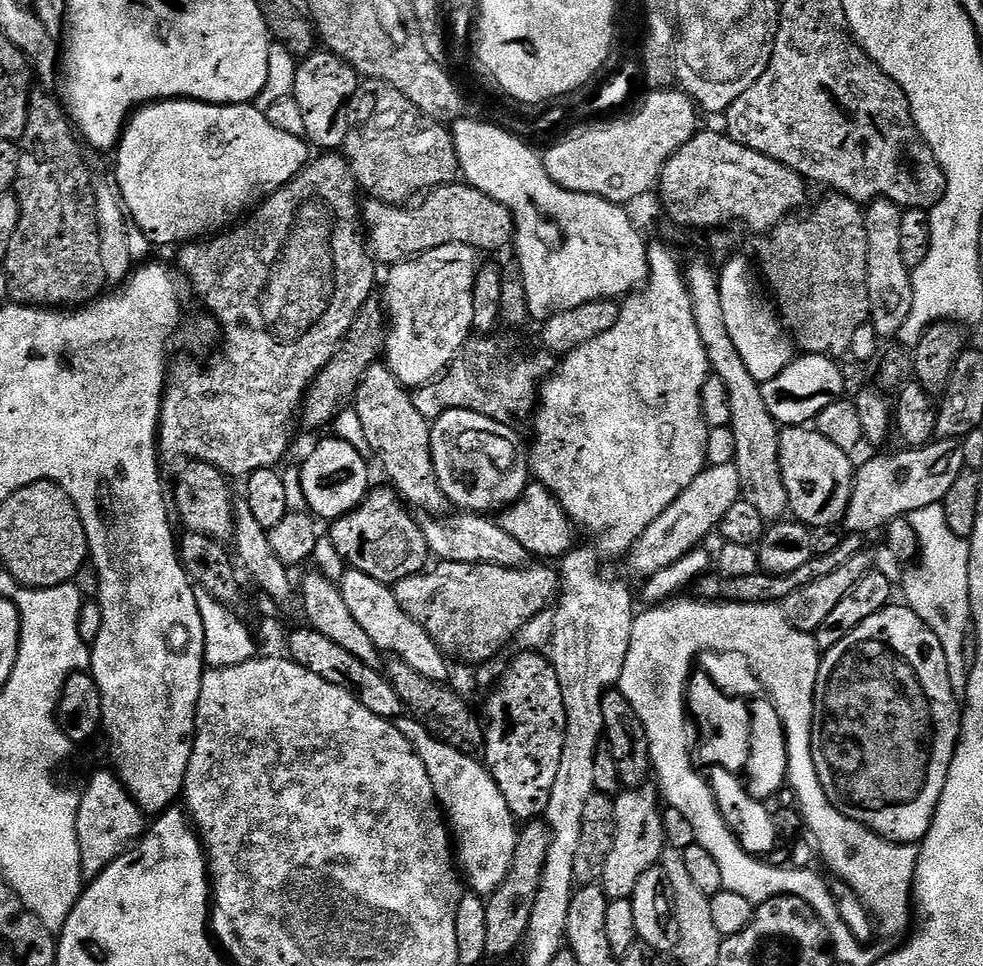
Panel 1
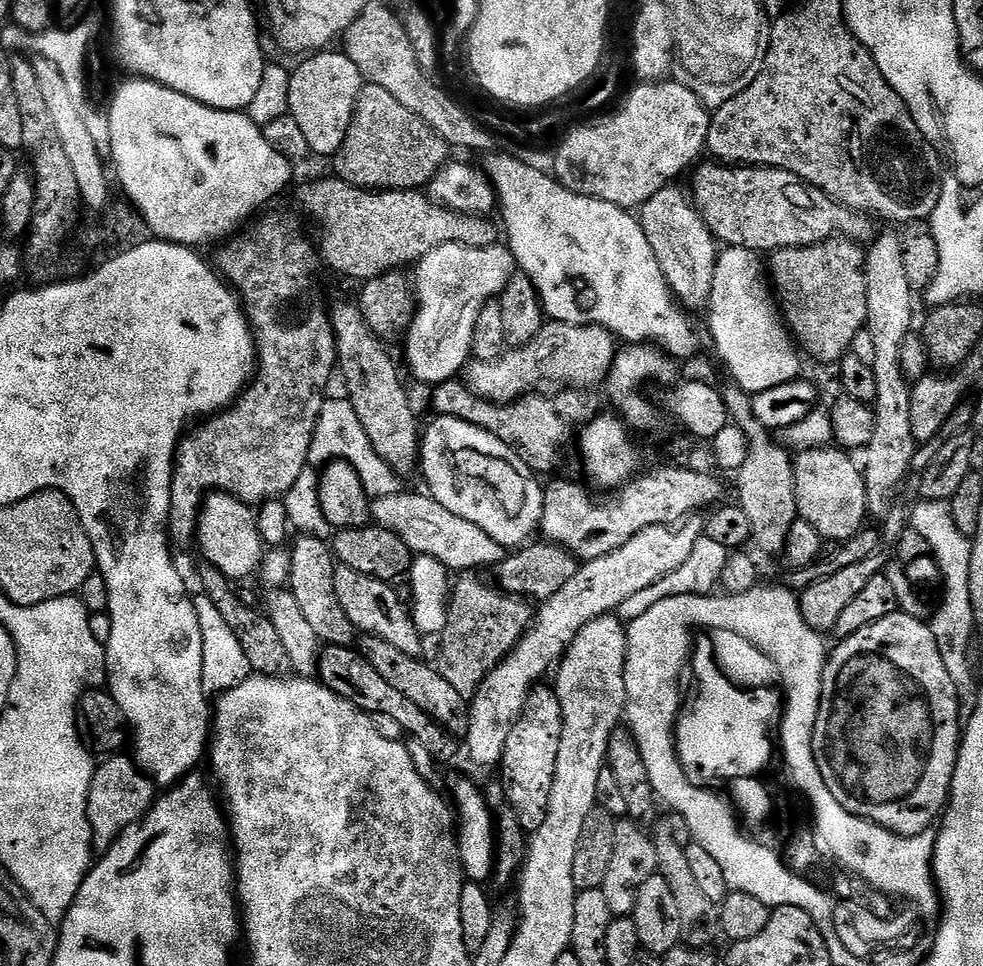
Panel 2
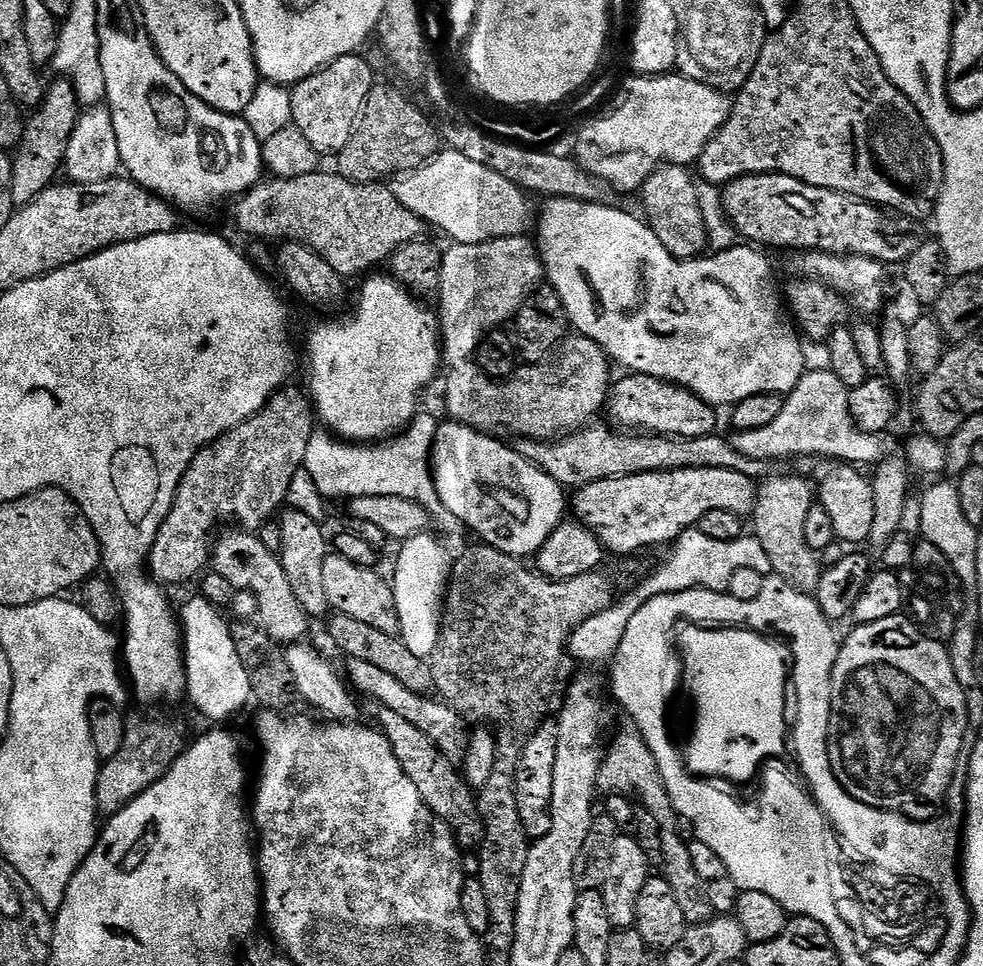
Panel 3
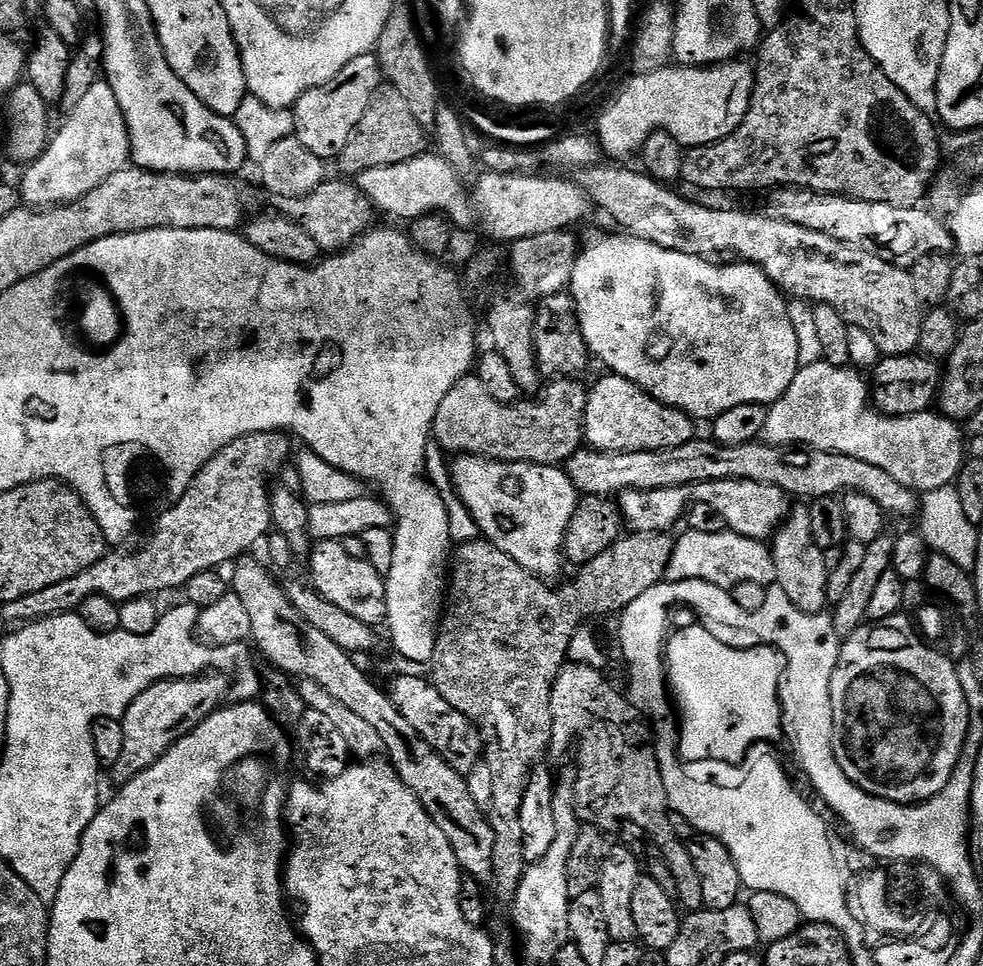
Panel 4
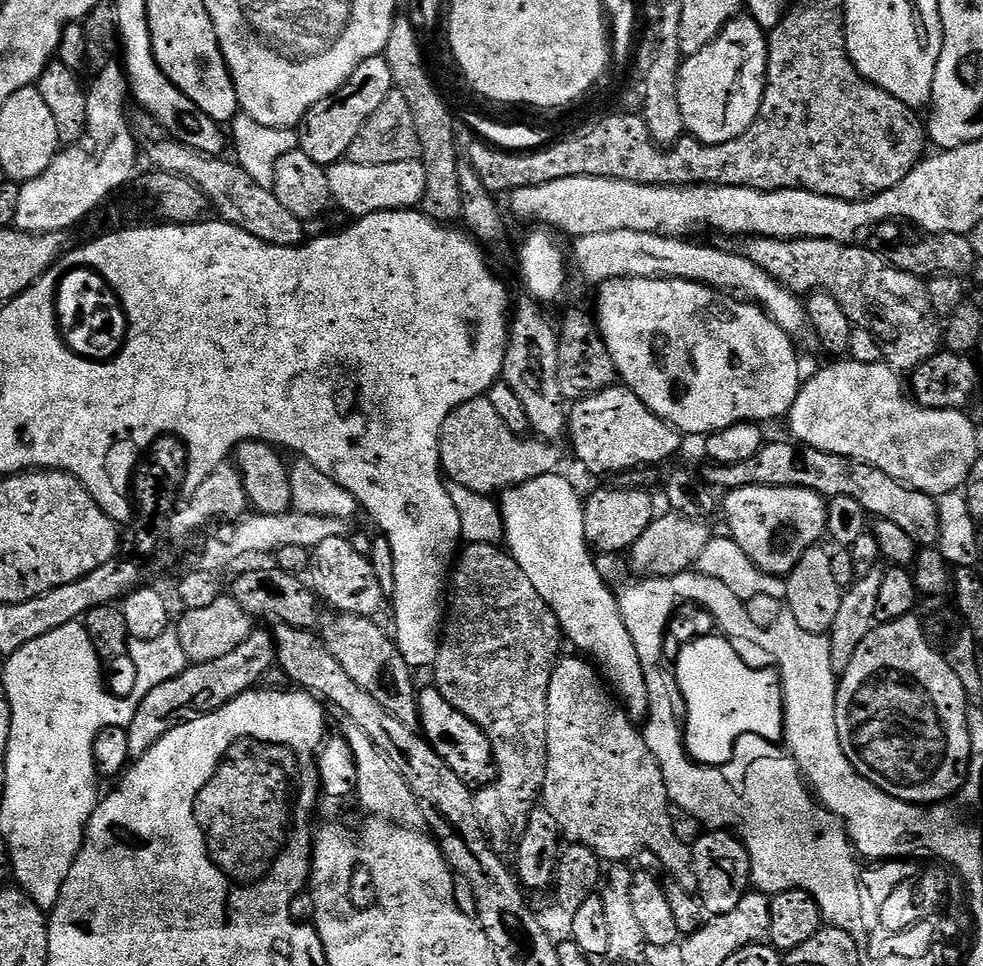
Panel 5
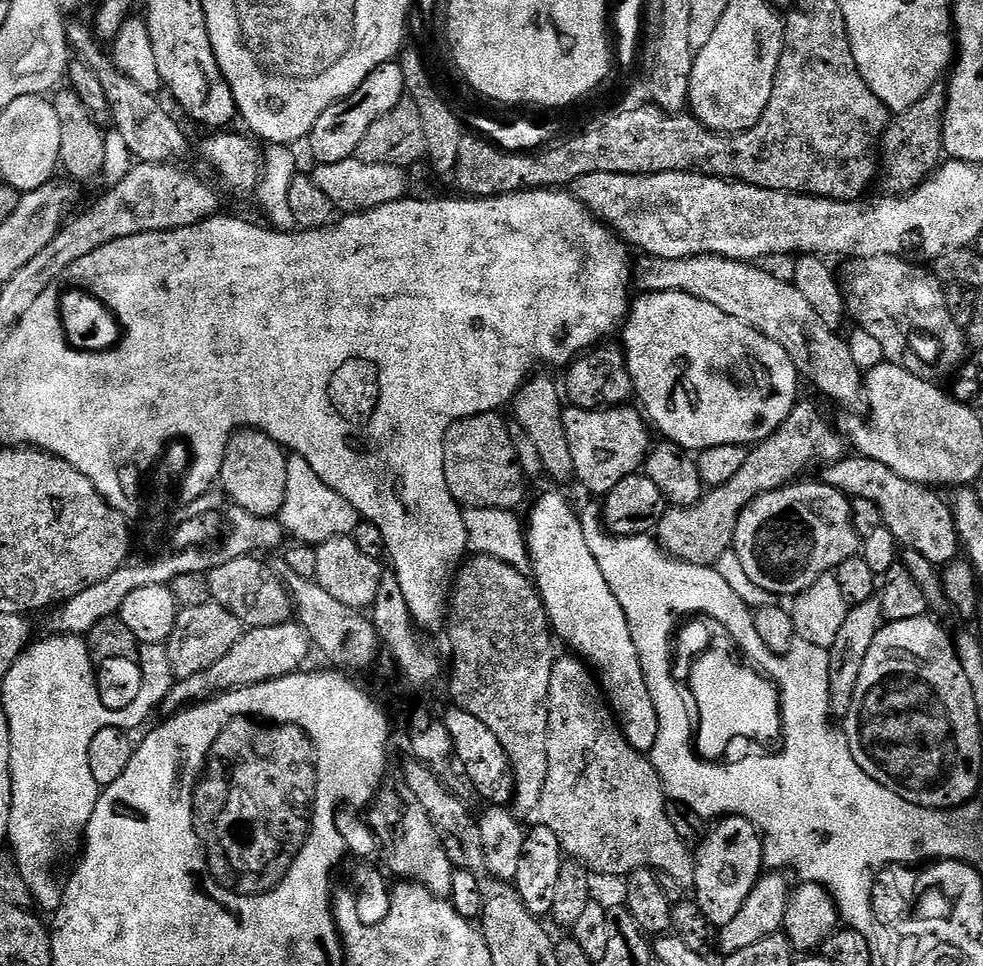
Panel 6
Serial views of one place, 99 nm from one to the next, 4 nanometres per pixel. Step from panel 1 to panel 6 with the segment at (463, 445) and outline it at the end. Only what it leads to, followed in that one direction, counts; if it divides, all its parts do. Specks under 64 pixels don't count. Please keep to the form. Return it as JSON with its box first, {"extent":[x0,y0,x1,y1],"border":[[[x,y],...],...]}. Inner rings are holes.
{"extent":[526,493,658,754],"border":[[[546,493],[533,506],[528,520],[526,516],[526,535],[532,556],[531,575],[536,591],[544,599],[553,633],[559,639],[561,636],[594,673],[626,742],[634,750],[649,754],[658,737],[658,710],[654,710],[654,698],[650,698],[626,614],[618,606],[610,582],[602,578],[590,546],[586,546],[577,509],[568,505],[566,497]]]}

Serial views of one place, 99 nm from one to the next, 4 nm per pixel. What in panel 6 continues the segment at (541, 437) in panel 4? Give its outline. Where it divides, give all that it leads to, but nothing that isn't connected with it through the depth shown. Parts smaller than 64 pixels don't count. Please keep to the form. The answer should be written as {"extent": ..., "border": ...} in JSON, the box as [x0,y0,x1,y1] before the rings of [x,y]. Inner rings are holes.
{"extent":[444,412,525,509],"border":[[[483,412],[454,422],[444,439],[444,469],[450,494],[464,508],[519,509],[524,500],[525,474],[516,461],[516,451],[503,415]]]}

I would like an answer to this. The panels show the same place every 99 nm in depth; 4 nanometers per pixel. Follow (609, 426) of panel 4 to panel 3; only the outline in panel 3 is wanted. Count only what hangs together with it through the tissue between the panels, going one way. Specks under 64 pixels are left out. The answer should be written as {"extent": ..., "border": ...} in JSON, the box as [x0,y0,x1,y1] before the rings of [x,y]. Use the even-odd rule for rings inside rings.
{"extent":[606,374,717,438],"border":[[[624,374],[619,380],[620,377],[611,385],[606,401],[606,412],[617,420],[615,423],[621,429],[678,438],[702,438],[717,431],[717,409],[695,396],[689,388],[680,388],[676,384],[667,384],[658,378],[635,374]]]}

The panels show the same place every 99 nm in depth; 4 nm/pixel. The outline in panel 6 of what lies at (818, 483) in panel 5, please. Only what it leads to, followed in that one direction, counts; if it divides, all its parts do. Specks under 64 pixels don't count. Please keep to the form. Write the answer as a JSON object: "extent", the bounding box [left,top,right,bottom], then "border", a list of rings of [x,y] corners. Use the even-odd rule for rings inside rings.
{"extent":[823,454,961,566],"border":[[[859,454],[845,455],[844,459],[827,465],[823,472],[823,483],[834,486],[843,496],[870,498],[870,502],[878,506],[883,527],[891,530],[897,545],[918,550],[922,558],[937,566],[948,565],[961,555],[951,503],[943,500],[935,487],[910,482],[894,474],[890,466],[882,466],[882,462],[874,462]]]}

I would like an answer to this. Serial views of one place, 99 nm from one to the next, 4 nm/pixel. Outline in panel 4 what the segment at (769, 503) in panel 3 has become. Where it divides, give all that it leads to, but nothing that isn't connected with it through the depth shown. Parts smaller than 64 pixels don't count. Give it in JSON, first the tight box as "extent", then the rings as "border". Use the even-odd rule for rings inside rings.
{"extent":[770,507,829,614],"border":[[[793,507],[784,523],[776,529],[770,540],[770,549],[774,566],[777,567],[776,584],[798,606],[798,610],[820,614],[829,607],[828,574],[823,548],[815,547],[810,534],[808,508]]]}

